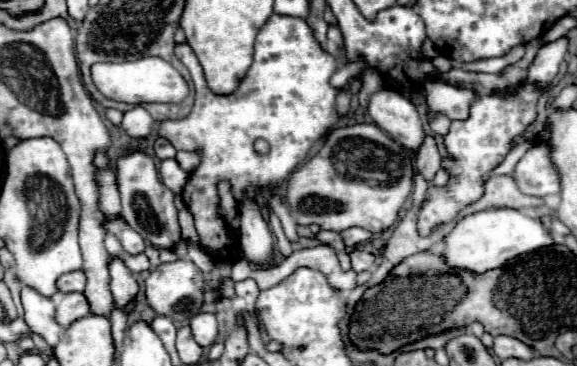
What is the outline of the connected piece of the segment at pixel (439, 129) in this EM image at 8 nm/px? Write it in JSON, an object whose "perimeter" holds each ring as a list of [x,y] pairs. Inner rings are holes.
{"perimeter":[[[435,113],[433,117],[431,117],[431,121],[429,121],[429,127],[431,127],[431,133],[433,135],[445,135],[447,133],[447,129],[449,129],[449,119],[447,117],[443,117],[443,113]]]}

